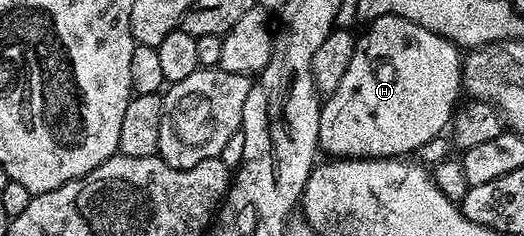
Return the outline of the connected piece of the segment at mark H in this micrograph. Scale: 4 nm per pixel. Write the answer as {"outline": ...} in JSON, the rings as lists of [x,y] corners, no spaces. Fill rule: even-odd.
{"outline":[[[382,17],[370,22],[366,26],[367,34],[360,36],[355,43],[353,59],[349,59],[349,67],[337,91],[326,94],[319,110],[319,147],[322,152],[331,159],[342,159],[344,157],[398,157],[414,154],[415,149],[421,147],[434,137],[440,136],[450,126],[451,116],[455,114],[457,106],[461,101],[461,90],[463,87],[463,57],[458,45],[449,39],[421,27],[417,23],[409,23],[409,19],[400,17]]]}

